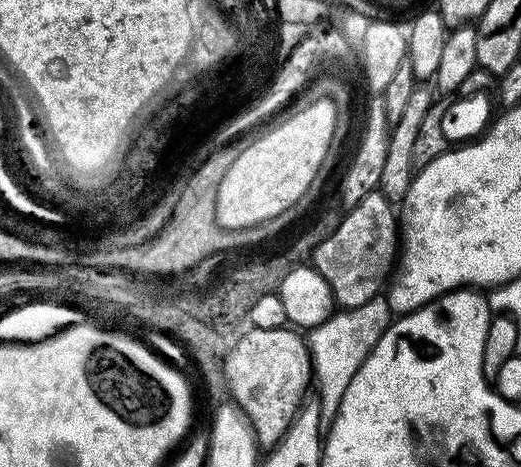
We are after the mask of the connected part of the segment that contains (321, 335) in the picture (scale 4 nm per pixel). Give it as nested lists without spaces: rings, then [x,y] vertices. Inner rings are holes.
[[[381,295],[375,296],[369,302],[365,302],[361,306],[344,308],[334,312],[329,316],[327,321],[312,328],[307,335],[309,344],[309,352],[313,358],[314,376],[316,377],[316,386],[319,385],[319,396],[317,402],[320,404],[319,409],[319,429],[322,433],[327,433],[331,429],[331,425],[335,425],[335,417],[339,413],[339,405],[342,403],[343,393],[346,392],[347,385],[353,379],[355,373],[361,367],[362,362],[373,351],[373,347],[382,335],[387,322],[390,320],[391,312],[388,300]]]

